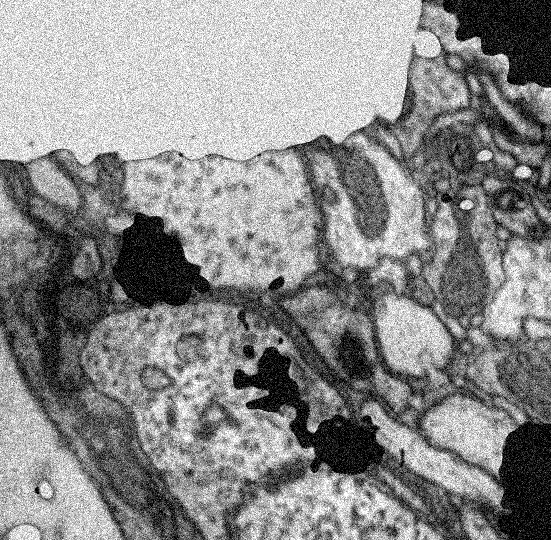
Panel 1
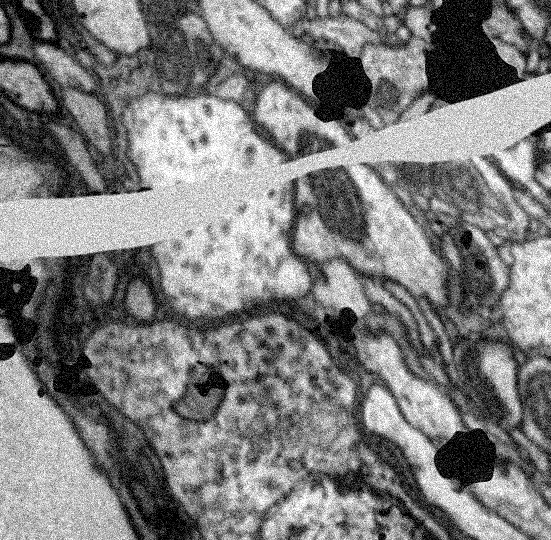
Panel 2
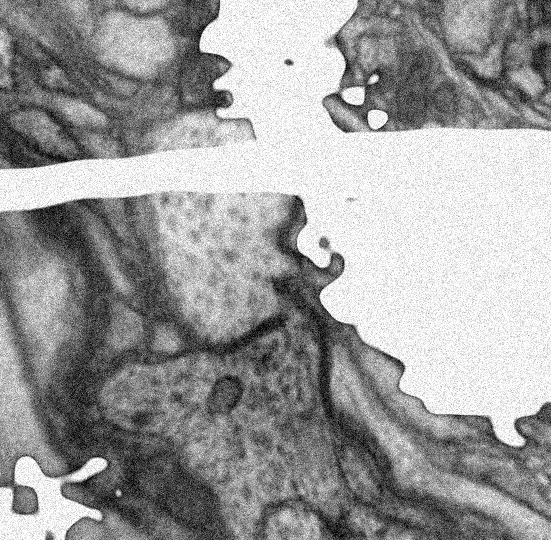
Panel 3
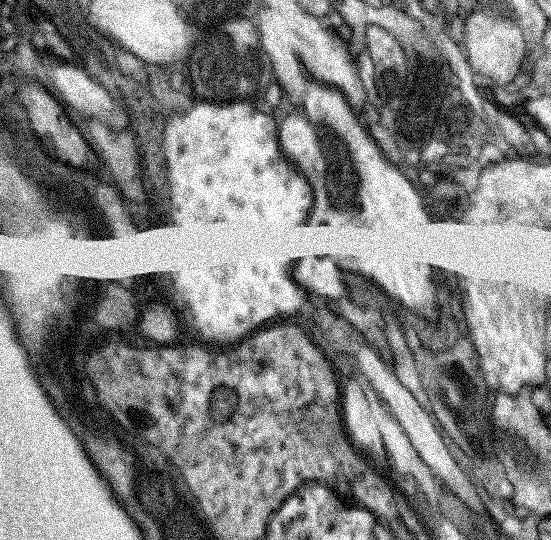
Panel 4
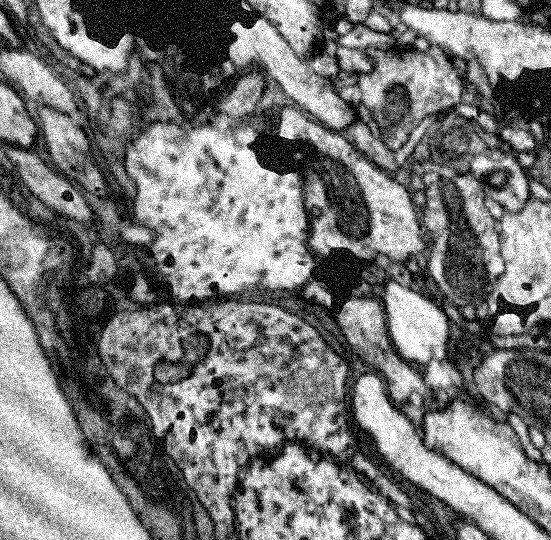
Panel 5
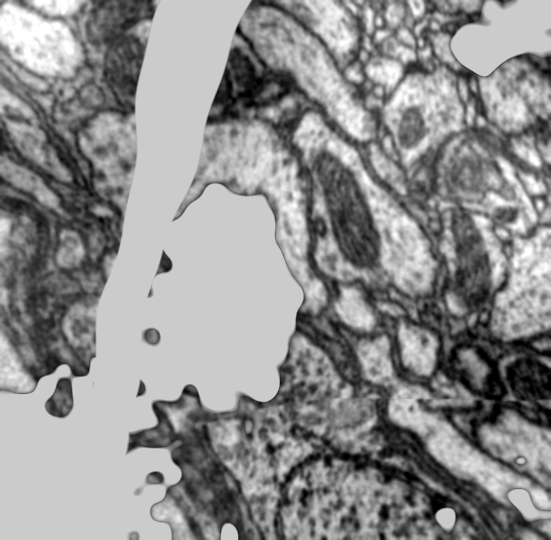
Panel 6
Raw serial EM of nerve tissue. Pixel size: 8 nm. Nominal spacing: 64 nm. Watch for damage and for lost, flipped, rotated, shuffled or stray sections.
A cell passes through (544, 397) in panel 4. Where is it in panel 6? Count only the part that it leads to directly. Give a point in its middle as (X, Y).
(546, 345)

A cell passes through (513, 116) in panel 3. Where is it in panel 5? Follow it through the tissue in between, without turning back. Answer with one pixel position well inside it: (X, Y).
(523, 142)

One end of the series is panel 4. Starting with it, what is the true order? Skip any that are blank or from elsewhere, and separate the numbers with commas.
4, 3, 2, 6, 5, 1

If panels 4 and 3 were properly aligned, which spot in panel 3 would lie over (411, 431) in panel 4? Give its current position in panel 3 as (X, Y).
(418, 418)

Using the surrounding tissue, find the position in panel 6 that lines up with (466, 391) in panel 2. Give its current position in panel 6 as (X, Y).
(456, 382)

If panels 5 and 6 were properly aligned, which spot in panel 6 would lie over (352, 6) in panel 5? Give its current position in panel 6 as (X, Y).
(387, 14)

